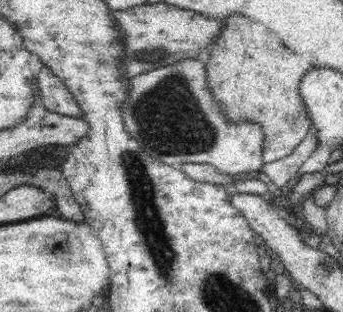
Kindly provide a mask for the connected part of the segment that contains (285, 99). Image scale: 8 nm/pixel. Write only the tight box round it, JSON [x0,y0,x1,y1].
[205,16,312,165]

